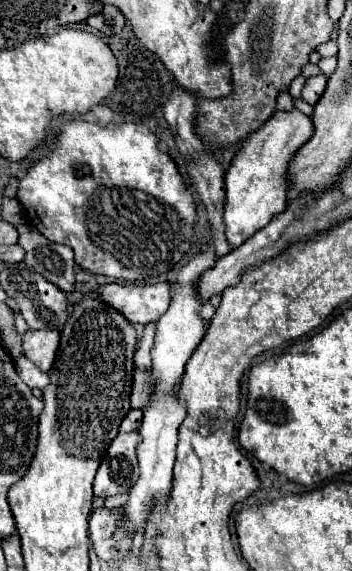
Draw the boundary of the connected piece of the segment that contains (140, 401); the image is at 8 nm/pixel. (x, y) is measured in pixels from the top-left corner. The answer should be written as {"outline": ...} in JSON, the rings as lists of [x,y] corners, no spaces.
{"outline":[[[134,370],[134,384],[132,384],[132,396],[130,396],[130,404],[132,408],[144,408],[146,406],[146,398],[150,396],[150,370]]]}

